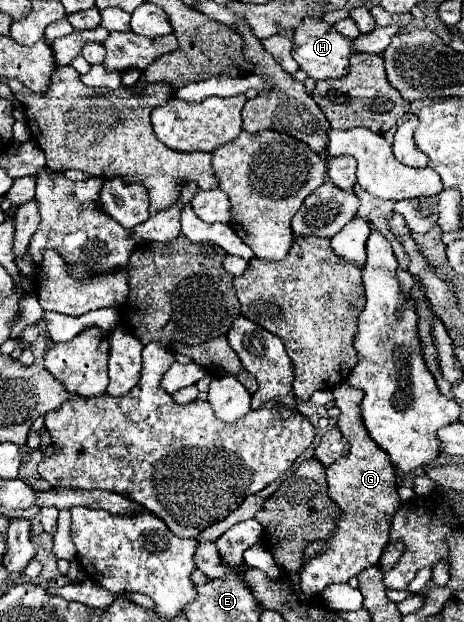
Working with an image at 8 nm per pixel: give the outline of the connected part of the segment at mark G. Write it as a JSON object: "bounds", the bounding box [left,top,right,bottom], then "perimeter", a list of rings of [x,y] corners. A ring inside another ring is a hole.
{"bounds":[301,382,401,594],"perimeter":[[[343,382],[335,386],[335,390],[331,392],[337,408],[341,410],[341,416],[337,418],[337,426],[343,438],[349,442],[351,450],[347,456],[327,466],[329,496],[339,506],[341,516],[337,520],[335,532],[327,538],[327,550],[303,566],[301,590],[309,594],[317,594],[331,584],[349,582],[349,578],[357,576],[361,570],[377,564],[383,548],[389,544],[391,518],[395,516],[397,508],[401,508],[395,468],[389,460],[389,454],[379,446],[375,446],[375,440],[371,440],[361,420],[363,390],[351,388],[347,382]]]}

